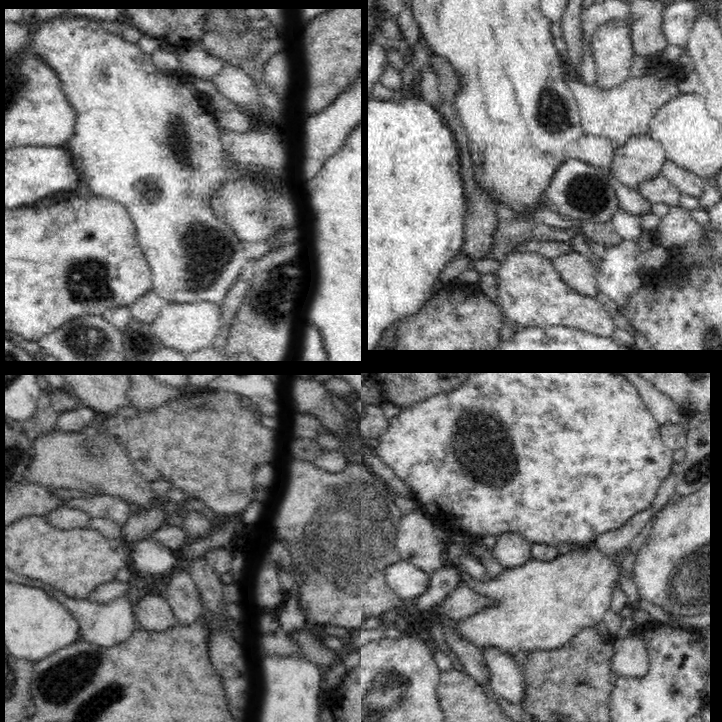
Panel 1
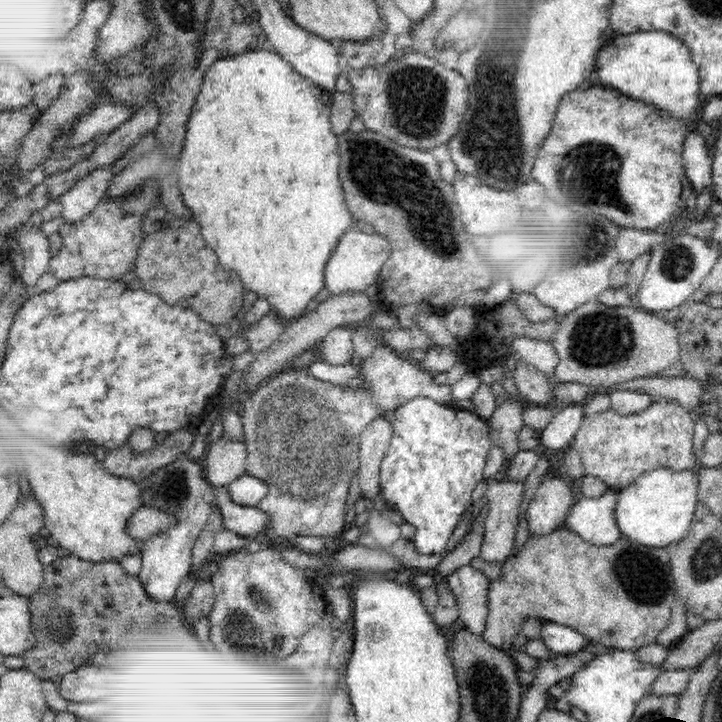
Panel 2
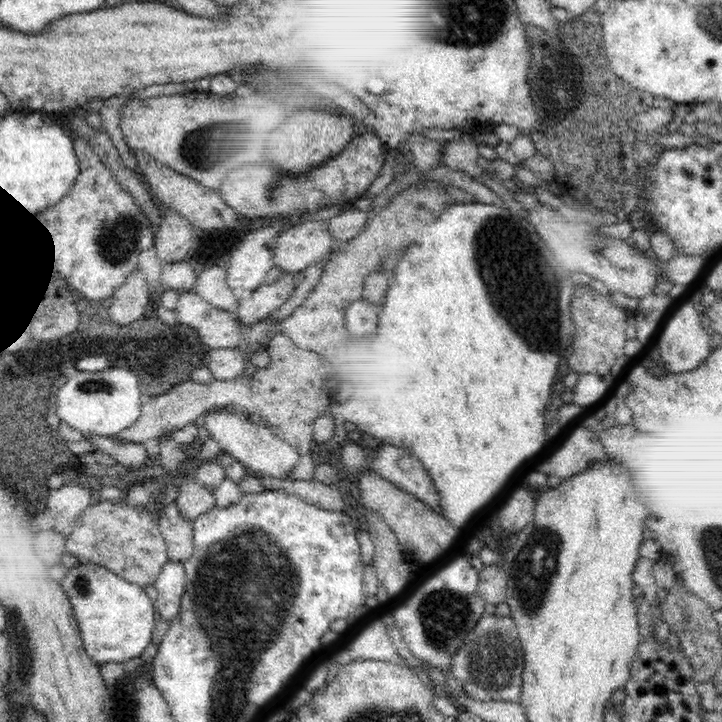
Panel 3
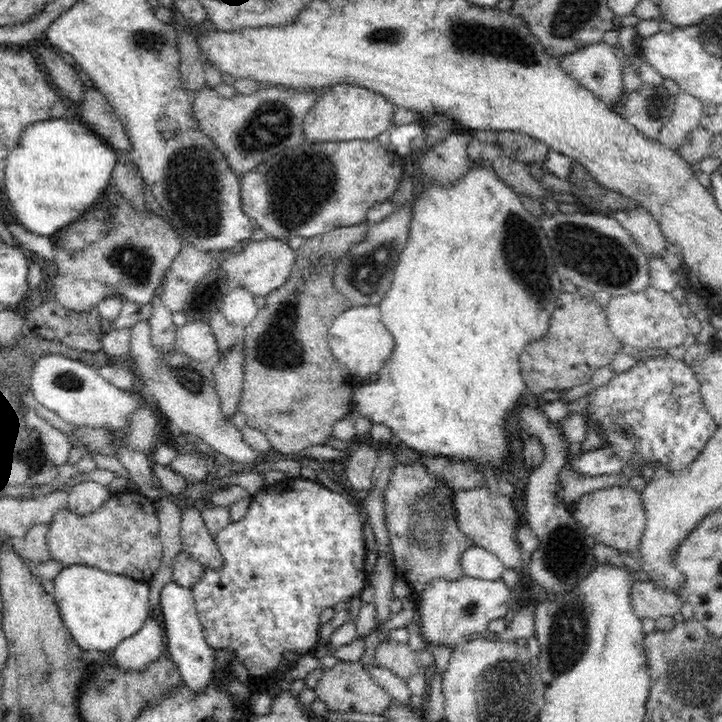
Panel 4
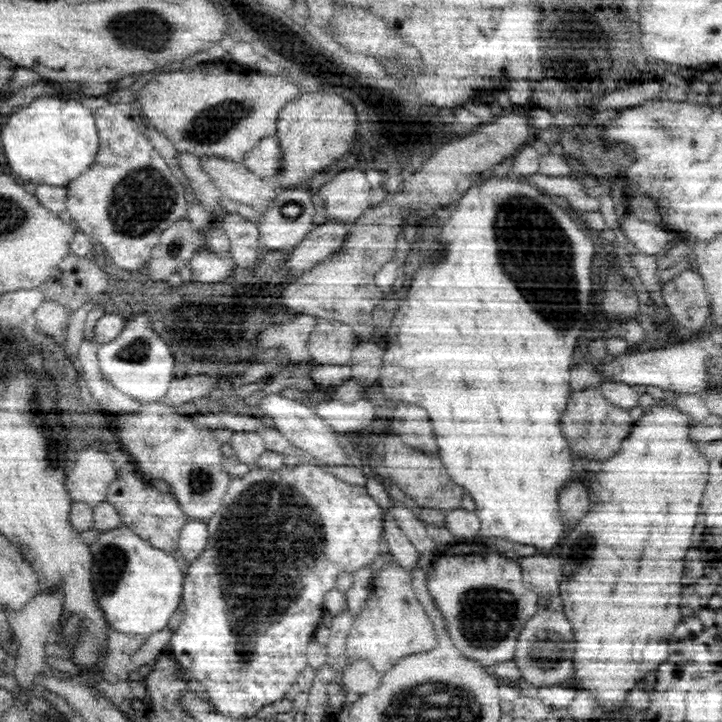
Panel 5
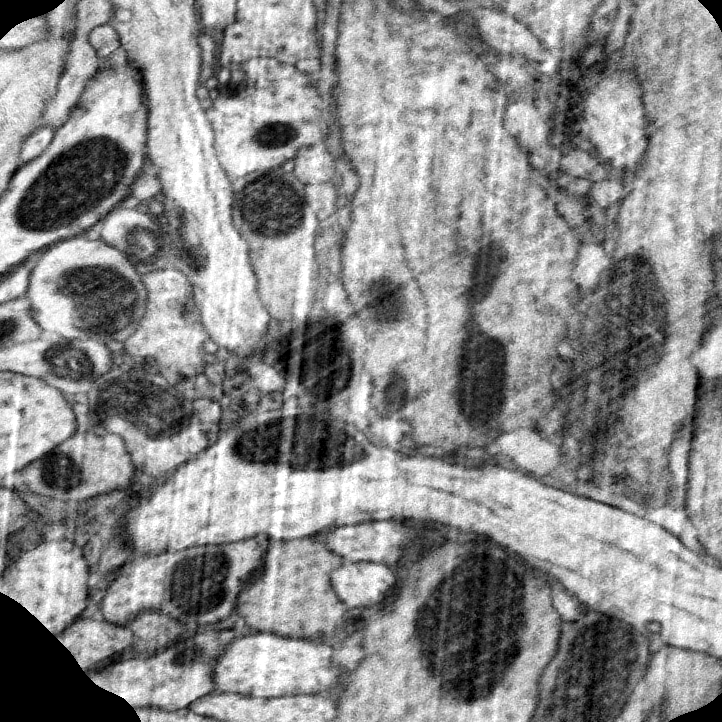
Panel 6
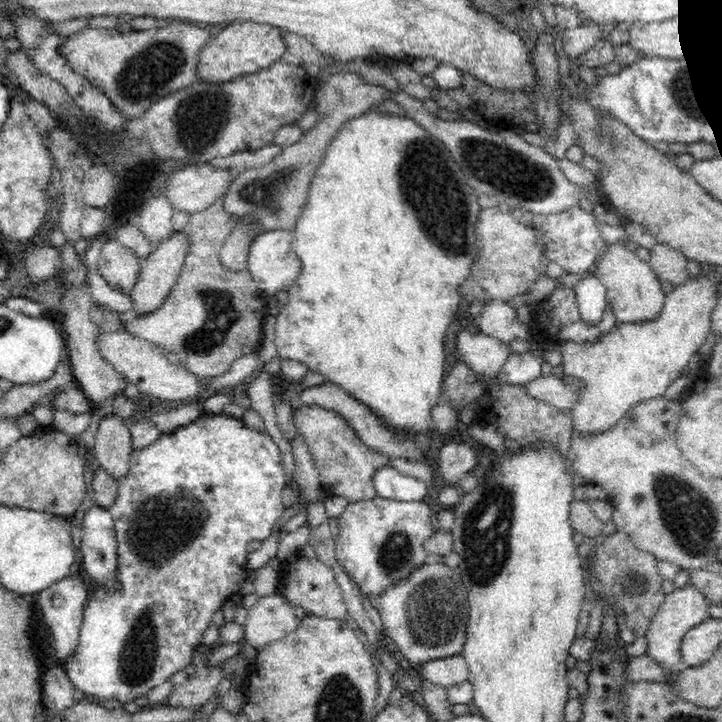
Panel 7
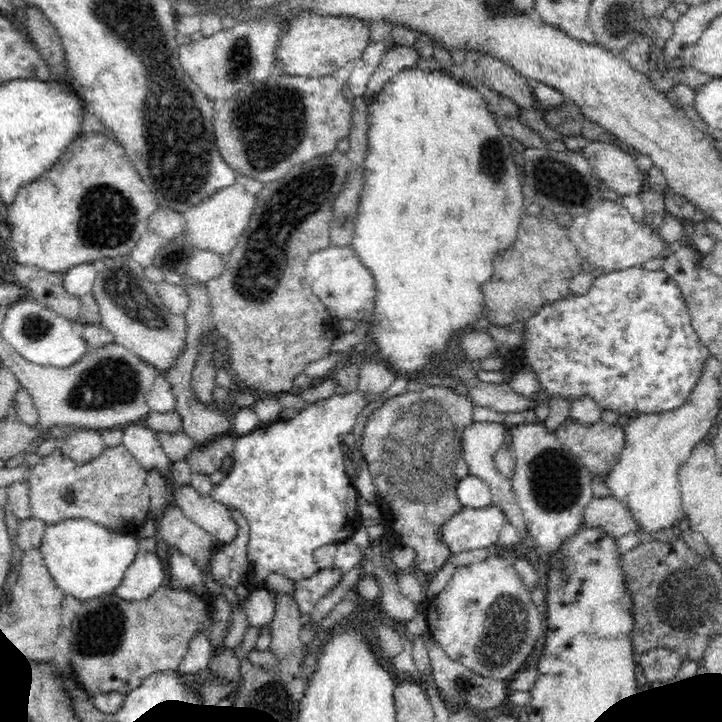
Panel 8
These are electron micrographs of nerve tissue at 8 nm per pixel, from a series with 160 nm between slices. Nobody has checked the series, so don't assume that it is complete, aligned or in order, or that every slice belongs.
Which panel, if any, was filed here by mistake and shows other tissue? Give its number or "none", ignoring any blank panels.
6

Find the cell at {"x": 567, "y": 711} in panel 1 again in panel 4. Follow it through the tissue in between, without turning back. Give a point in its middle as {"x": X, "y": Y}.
{"x": 693, "y": 680}

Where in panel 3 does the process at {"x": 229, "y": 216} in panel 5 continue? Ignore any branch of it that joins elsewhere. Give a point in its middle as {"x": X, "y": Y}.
{"x": 211, "y": 284}

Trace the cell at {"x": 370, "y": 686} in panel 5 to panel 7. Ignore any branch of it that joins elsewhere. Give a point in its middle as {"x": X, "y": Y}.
{"x": 270, "y": 621}

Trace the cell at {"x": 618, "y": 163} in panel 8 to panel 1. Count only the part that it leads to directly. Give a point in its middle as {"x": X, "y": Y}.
{"x": 579, "y": 271}

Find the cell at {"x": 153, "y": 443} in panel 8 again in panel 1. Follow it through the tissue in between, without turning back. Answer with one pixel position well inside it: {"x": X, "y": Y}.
{"x": 147, "y": 556}

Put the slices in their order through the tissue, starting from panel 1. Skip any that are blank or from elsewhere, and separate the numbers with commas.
1, 2, 8, 4, 7, 3, 5

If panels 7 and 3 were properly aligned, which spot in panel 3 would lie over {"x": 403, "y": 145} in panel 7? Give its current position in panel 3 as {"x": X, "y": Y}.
{"x": 486, "y": 213}

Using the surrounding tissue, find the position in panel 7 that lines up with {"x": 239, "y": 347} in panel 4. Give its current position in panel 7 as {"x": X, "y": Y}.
{"x": 151, "y": 274}

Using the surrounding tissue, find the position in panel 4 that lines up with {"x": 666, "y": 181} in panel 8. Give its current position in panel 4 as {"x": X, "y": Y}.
{"x": 695, "y": 258}

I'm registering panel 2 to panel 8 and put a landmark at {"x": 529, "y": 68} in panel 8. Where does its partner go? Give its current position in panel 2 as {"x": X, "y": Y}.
{"x": 152, "y": 79}

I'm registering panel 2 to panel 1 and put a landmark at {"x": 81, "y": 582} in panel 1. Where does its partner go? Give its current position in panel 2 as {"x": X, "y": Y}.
{"x": 616, "y": 463}

